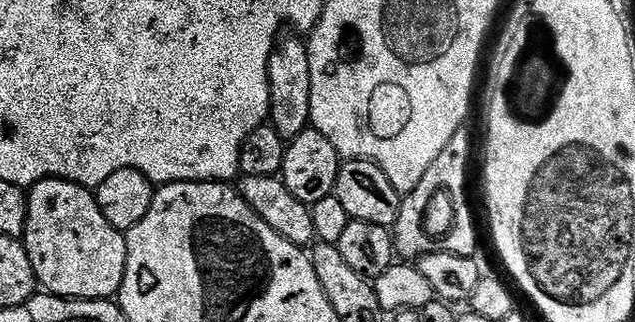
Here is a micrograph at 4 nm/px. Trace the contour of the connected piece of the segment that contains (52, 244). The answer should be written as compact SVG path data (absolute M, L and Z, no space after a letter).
M40 179L33 186L35 192L35 206L32 204L27 210L27 220L25 222L25 244L27 254L31 257L32 265L36 266L40 274L43 273L47 277L60 277L63 281L72 281L75 285L92 285L93 288L99 289L102 285L112 285L118 287L123 284L123 273L127 269L127 238L120 230L115 229L109 223L109 219L105 219L105 215L101 211L99 204L95 202L95 194L90 189L83 188L82 185L74 185L71 181L62 179Z

